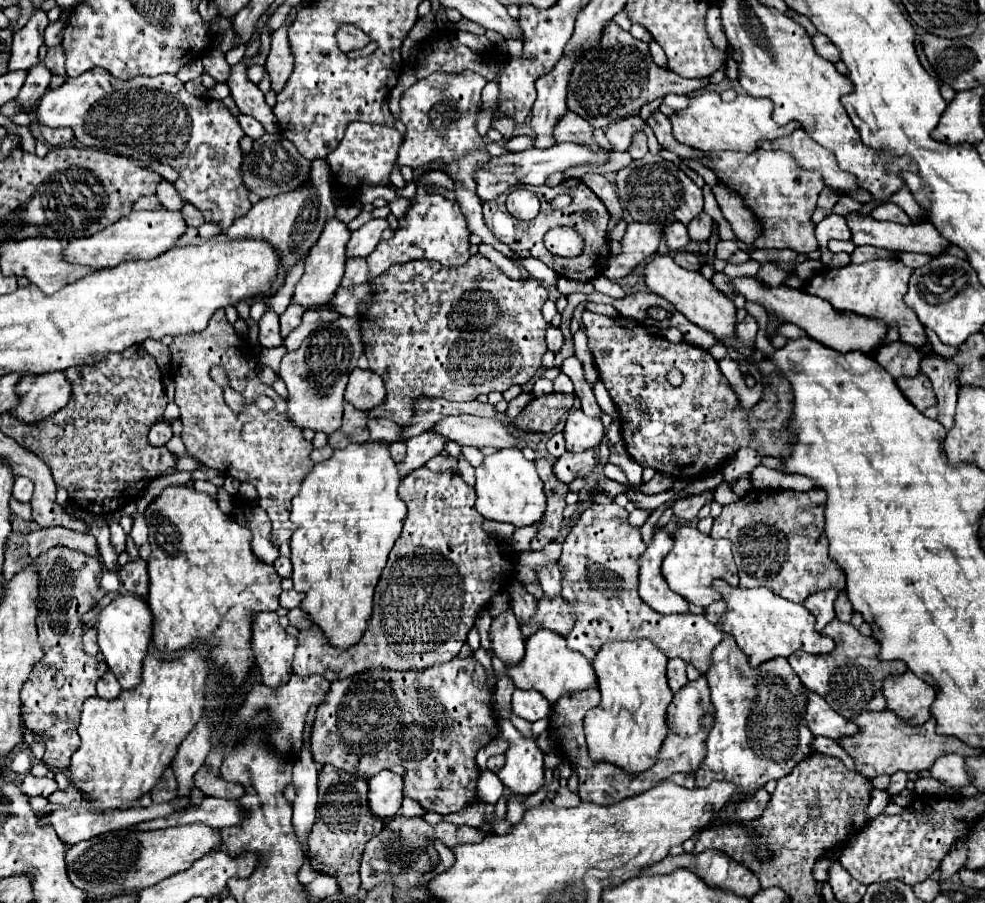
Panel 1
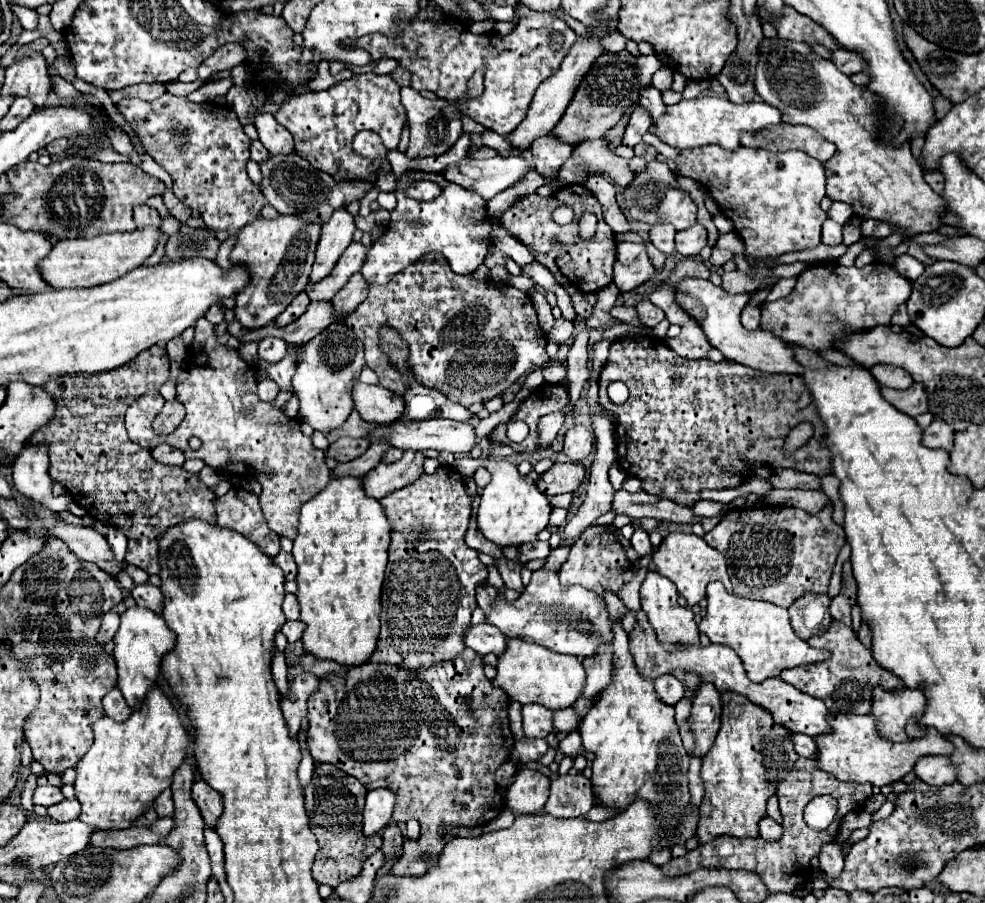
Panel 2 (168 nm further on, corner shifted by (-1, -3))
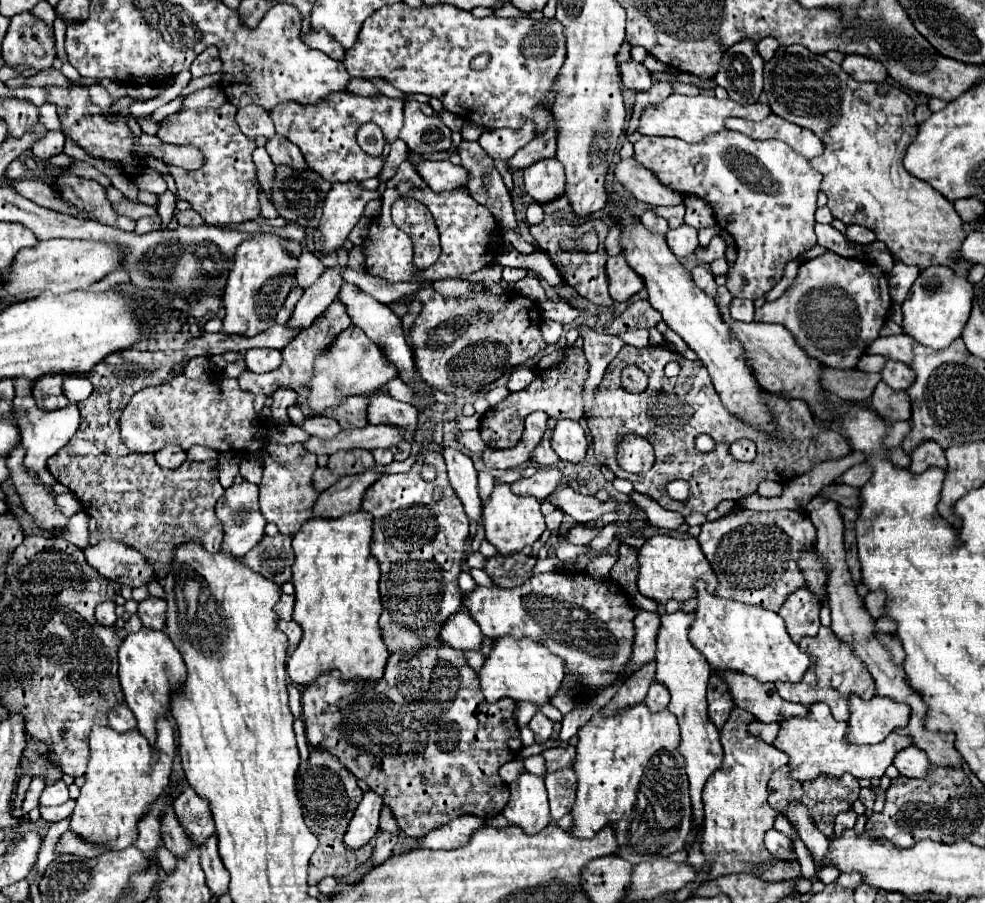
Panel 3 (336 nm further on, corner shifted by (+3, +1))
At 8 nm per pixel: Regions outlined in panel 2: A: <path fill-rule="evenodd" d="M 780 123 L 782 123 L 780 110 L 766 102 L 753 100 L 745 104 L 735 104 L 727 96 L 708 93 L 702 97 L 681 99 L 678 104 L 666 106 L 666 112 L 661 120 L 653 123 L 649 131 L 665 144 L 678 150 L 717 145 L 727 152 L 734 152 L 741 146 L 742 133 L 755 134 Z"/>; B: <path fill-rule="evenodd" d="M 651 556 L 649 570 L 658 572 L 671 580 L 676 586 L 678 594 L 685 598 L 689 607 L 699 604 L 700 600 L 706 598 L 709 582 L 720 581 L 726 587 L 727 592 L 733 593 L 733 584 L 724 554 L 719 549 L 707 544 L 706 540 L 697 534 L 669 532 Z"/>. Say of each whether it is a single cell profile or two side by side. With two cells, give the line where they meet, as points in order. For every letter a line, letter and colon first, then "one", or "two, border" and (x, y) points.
A: one
B: one

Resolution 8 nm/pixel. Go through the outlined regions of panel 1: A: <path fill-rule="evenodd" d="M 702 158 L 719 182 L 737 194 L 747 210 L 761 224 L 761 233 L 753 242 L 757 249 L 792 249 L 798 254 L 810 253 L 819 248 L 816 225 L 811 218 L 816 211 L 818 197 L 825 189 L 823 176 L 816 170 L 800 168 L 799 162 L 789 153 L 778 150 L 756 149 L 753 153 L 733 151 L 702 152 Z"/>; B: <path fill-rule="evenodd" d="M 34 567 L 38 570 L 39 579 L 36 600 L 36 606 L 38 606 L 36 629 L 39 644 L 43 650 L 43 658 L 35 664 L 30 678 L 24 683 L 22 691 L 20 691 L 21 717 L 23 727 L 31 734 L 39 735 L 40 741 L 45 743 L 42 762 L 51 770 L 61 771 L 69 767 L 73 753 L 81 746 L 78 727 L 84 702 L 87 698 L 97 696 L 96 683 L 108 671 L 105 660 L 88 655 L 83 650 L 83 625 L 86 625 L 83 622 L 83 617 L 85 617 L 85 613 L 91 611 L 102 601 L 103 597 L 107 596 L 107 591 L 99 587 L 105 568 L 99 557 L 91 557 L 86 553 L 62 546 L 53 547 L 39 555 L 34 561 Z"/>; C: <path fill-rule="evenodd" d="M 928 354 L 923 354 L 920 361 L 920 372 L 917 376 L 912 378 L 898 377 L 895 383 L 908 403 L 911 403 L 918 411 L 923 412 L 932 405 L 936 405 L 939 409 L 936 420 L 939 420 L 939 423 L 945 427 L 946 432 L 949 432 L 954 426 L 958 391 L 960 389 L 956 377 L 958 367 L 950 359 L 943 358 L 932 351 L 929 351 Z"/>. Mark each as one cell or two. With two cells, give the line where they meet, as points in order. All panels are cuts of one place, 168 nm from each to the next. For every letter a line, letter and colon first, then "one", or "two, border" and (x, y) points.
A: one
B: one
C: two, border (920, 372), (930, 381), (936, 404)

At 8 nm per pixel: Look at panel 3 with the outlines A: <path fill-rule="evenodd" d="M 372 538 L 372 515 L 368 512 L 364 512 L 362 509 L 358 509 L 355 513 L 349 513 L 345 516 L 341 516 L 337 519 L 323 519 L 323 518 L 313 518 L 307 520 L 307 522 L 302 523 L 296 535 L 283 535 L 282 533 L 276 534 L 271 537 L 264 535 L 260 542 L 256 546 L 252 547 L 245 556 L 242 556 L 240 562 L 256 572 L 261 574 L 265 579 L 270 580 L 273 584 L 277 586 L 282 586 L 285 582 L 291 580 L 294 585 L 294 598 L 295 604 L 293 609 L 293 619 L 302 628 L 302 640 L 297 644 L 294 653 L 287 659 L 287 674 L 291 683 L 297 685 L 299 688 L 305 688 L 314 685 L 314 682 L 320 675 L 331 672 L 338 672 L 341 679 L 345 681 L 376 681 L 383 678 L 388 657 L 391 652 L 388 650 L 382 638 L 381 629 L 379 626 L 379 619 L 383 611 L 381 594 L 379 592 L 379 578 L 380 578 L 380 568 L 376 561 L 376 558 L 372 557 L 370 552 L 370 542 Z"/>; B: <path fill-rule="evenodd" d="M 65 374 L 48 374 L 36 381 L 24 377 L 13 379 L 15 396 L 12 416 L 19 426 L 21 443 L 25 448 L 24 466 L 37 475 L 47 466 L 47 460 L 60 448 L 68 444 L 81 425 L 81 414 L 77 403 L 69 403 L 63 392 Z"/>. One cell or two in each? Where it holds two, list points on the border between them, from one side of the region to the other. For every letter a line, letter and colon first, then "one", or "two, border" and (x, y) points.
A: two, border (293, 535), (290, 542), (294, 556), (290, 568), (291, 579)
B: two, border (33, 381), (31, 394), (42, 407), (48, 410), (60, 408), (68, 402)

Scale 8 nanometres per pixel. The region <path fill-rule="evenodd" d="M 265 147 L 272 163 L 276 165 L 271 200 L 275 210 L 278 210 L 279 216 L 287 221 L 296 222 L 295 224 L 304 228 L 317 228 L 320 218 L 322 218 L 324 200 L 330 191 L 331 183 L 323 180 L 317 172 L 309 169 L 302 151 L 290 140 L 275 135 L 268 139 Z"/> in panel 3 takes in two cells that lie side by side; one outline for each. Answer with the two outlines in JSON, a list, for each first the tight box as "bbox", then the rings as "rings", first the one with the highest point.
[{"bbox":[265,135,309,171],"rings":[[[275,135],[268,139],[265,147],[274,165],[290,166],[296,171],[309,169],[302,151],[290,140]]]},{"bbox":[272,165,331,228],"rings":[[[276,165],[272,200],[279,216],[287,221],[296,222],[304,228],[317,228],[322,218],[324,200],[330,191],[331,183],[323,180],[311,169],[296,171],[290,166]]]}]

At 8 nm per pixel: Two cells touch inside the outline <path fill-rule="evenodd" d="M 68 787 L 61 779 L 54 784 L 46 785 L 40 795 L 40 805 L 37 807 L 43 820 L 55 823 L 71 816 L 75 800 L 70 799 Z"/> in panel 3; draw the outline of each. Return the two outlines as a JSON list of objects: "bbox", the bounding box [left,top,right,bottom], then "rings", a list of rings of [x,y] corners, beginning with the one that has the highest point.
[{"bbox":[39,780,70,806],"rings":[[[58,780],[54,784],[46,785],[43,789],[42,795],[40,795],[39,803],[41,806],[58,806],[70,801],[68,795],[68,785],[65,784],[64,780]]]},{"bbox":[37,799,75,823],"rings":[[[70,799],[68,803],[64,803],[58,806],[41,806],[37,807],[41,813],[41,818],[49,823],[60,822],[64,818],[71,816],[72,811],[75,808],[75,800]]]}]

